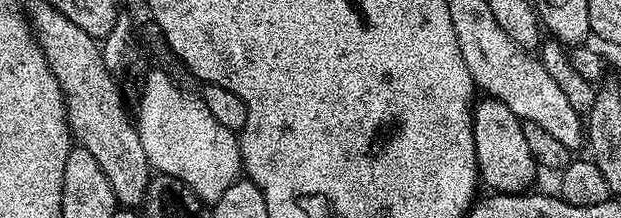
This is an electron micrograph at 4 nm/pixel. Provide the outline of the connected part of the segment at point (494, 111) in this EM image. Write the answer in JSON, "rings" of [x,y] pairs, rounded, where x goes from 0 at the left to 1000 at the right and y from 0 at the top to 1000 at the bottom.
{"rings":[[[775,454],[762,505],[762,615],[765,619],[765,711],[771,830],[783,872],[794,885],[841,890],[868,798],[868,761],[849,674],[849,619],[842,619],[839,541],[816,491],[816,472],[792,454]]]}

